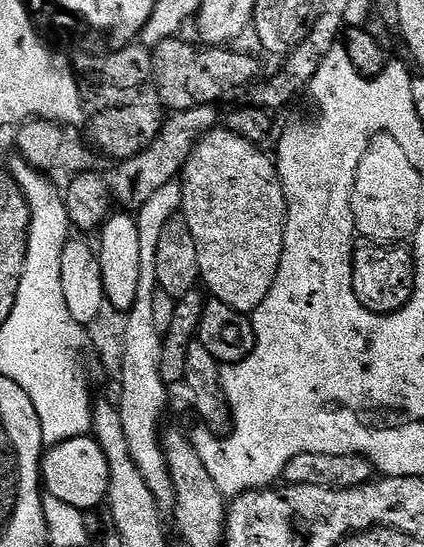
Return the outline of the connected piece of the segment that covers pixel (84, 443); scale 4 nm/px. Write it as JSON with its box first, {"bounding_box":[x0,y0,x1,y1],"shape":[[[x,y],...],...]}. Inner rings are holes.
{"bounding_box":[41,438,109,512],"shape":[[[72,438],[58,446],[48,447],[41,463],[44,489],[51,496],[63,500],[71,508],[90,512],[109,497],[109,464],[103,448],[96,438]]]}

